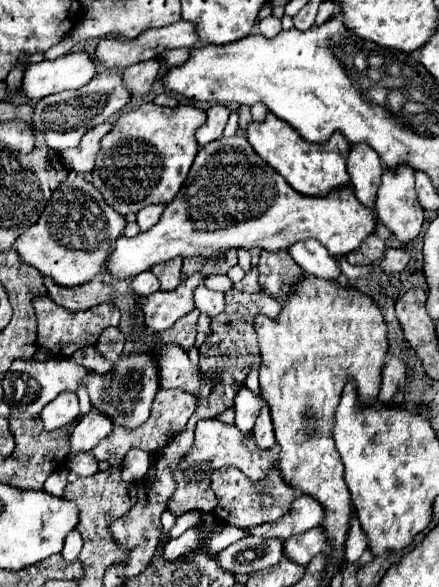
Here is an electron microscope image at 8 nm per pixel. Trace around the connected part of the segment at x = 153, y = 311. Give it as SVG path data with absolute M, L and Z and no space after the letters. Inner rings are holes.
M196 272L192 276L184 276L182 282L172 292L154 292L146 296L146 300L140 306L144 312L144 322L146 322L144 326L150 332L162 332L170 328L178 318L194 310L192 292L202 282L204 276Z

